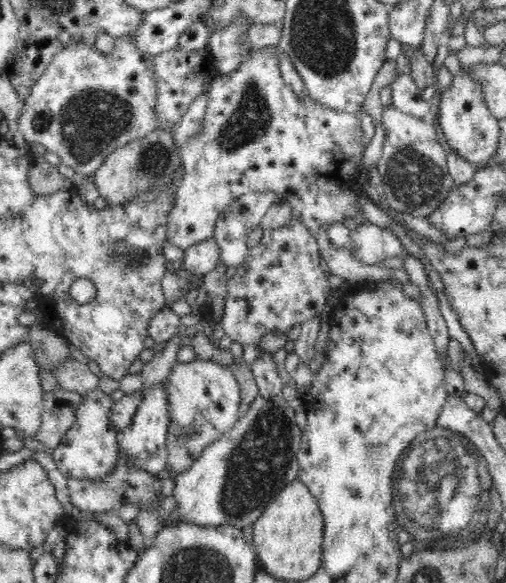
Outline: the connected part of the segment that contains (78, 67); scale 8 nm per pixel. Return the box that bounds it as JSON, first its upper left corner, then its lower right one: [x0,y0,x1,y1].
[19,34,158,175]

